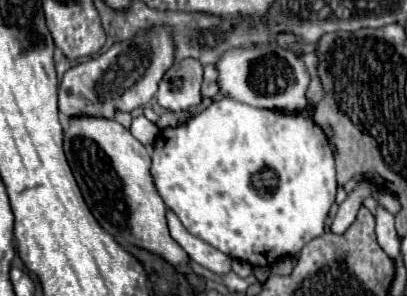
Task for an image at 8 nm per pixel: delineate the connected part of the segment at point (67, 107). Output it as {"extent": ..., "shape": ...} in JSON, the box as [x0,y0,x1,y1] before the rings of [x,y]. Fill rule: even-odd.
{"extent":[58,26,176,118],"shape":[[[150,26],[138,30],[134,38],[116,42],[108,52],[70,68],[62,78],[58,108],[64,116],[104,116],[114,118],[116,110],[132,112],[150,102],[158,90],[164,72],[174,64],[176,42],[172,26]]]}

